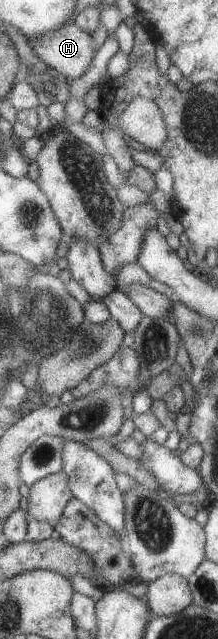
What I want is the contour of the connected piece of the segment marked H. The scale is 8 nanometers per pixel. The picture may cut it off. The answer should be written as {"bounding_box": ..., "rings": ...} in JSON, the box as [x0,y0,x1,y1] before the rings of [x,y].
{"bounding_box":[27,23,95,80],"rings":[[[73,23],[48,31],[46,35],[40,35],[40,39],[27,41],[43,67],[69,80],[84,75],[95,54],[92,35]]]}

